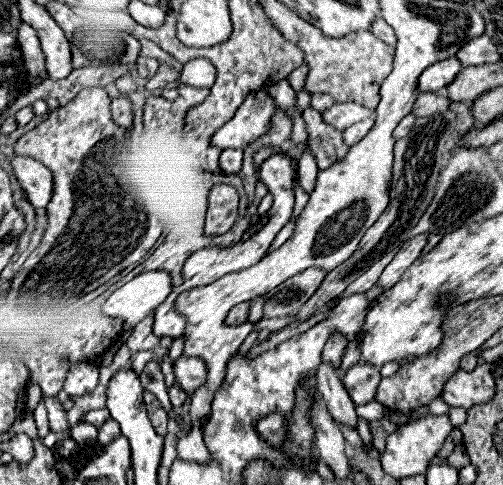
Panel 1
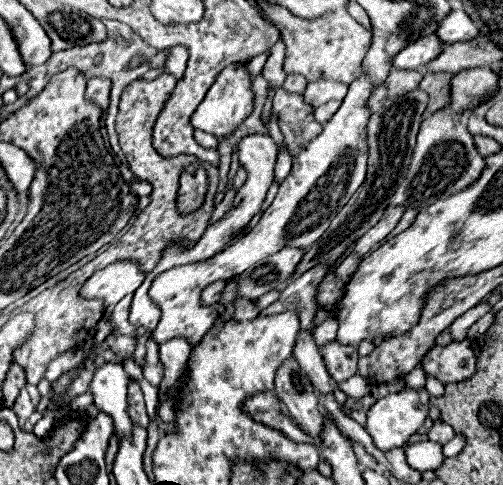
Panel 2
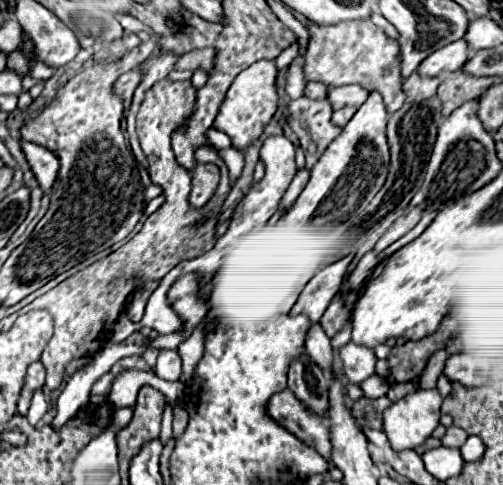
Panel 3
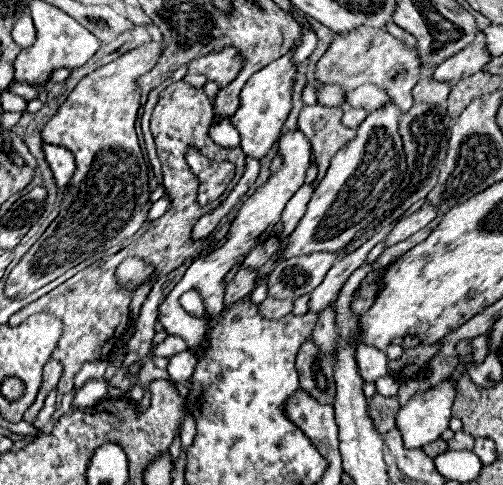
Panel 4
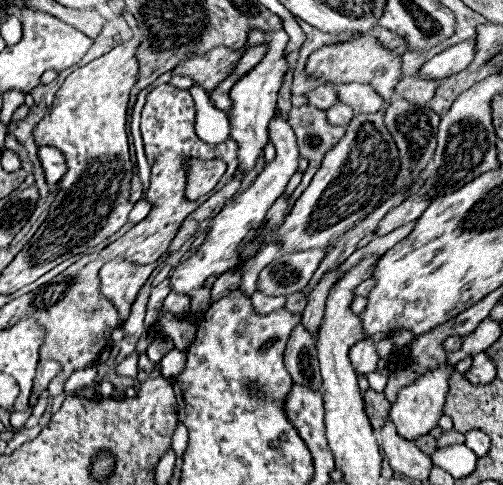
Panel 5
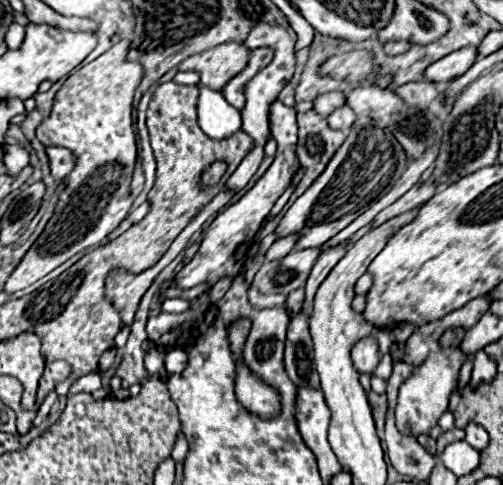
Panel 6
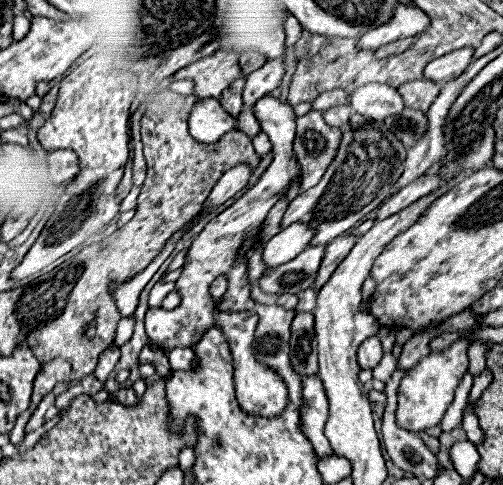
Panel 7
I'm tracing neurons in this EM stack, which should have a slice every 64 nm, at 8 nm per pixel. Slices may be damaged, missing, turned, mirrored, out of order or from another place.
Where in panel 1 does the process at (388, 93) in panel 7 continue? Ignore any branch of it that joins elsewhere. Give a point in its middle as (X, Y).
(341, 116)

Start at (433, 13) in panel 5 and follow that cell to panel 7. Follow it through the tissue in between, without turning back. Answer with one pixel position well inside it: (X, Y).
(408, 20)

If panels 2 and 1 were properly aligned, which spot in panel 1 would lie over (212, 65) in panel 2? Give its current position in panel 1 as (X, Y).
(239, 83)

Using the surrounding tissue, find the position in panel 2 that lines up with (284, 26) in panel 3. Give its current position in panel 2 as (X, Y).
(263, 23)

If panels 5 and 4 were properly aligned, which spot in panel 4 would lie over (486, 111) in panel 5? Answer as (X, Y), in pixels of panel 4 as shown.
(499, 115)

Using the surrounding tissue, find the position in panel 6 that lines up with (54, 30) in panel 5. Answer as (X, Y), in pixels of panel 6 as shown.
(52, 37)

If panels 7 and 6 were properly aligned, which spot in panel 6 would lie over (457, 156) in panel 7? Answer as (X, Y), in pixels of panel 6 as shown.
(459, 153)

